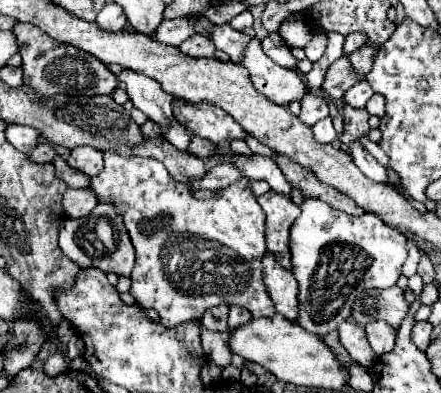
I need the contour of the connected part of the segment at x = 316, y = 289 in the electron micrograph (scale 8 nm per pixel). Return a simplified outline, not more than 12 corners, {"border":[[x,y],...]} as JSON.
{"border":[[303,199],[299,325],[325,337],[361,289],[393,287],[407,239]]}

